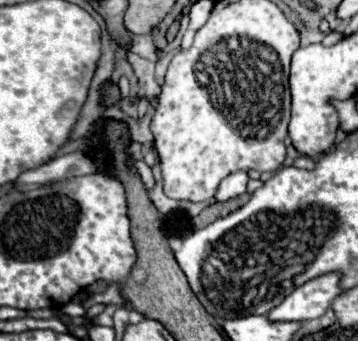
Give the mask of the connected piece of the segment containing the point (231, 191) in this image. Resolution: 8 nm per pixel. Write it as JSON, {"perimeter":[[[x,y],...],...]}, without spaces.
{"perimeter":[[[238,171],[238,173],[232,173],[228,175],[220,187],[218,187],[218,193],[216,193],[216,199],[218,201],[228,201],[228,199],[234,199],[238,195],[242,195],[242,185],[248,183],[248,175]]]}

